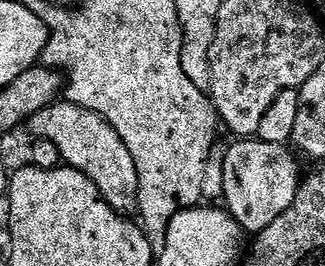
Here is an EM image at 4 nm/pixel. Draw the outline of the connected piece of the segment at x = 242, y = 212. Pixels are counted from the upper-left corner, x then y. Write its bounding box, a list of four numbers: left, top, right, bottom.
[222,137,302,233]

